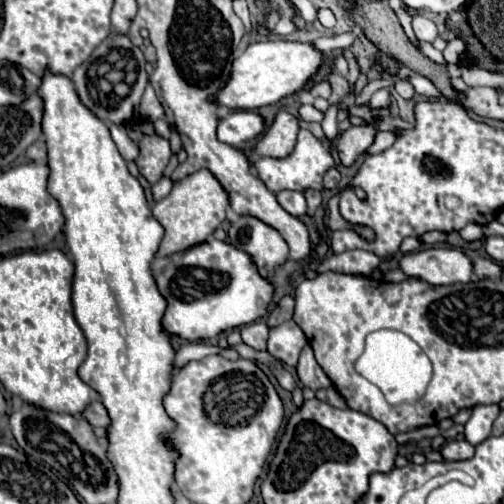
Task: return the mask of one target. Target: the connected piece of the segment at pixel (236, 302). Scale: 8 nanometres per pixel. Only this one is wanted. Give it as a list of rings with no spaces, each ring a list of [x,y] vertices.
[[[209,238],[185,252],[171,256],[169,264],[155,276],[157,288],[167,302],[161,326],[183,340],[209,340],[217,334],[251,324],[267,312],[273,286],[265,280],[251,258],[227,242]]]

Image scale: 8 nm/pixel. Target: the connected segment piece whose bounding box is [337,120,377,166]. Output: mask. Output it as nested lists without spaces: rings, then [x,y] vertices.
[[[369,120],[367,126],[351,126],[337,140],[337,152],[343,166],[351,166],[375,140],[375,124]]]

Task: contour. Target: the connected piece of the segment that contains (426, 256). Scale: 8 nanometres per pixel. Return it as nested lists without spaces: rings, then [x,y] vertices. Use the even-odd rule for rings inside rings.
[[[427,248],[403,254],[399,268],[409,278],[419,278],[431,286],[471,282],[471,260],[457,248]]]

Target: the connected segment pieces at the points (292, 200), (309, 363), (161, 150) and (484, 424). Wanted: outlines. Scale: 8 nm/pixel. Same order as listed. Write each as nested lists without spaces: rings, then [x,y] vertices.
[[[281,190],[275,194],[277,202],[295,218],[305,216],[307,212],[307,200],[303,196],[303,192],[293,192],[293,190]]]
[[[305,346],[301,350],[299,364],[297,364],[297,376],[299,376],[299,382],[303,386],[311,388],[311,390],[319,390],[319,388],[329,388],[331,386],[331,380],[327,378],[327,374],[317,364],[311,346]]]
[[[151,134],[139,140],[139,158],[135,162],[139,166],[139,172],[147,178],[149,184],[155,184],[163,176],[169,158],[171,158],[171,148],[165,138]]]
[[[491,404],[491,406],[475,406],[471,418],[465,424],[465,440],[473,446],[477,446],[479,442],[483,442],[485,438],[491,436],[491,426],[493,420],[499,414],[499,406]]]

